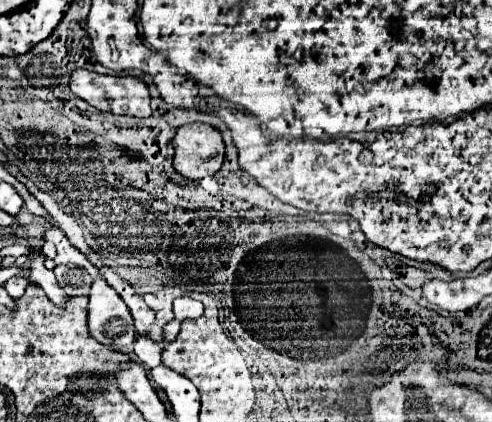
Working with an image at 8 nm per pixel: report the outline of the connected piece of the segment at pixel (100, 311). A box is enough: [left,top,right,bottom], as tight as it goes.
[87,276,137,348]

